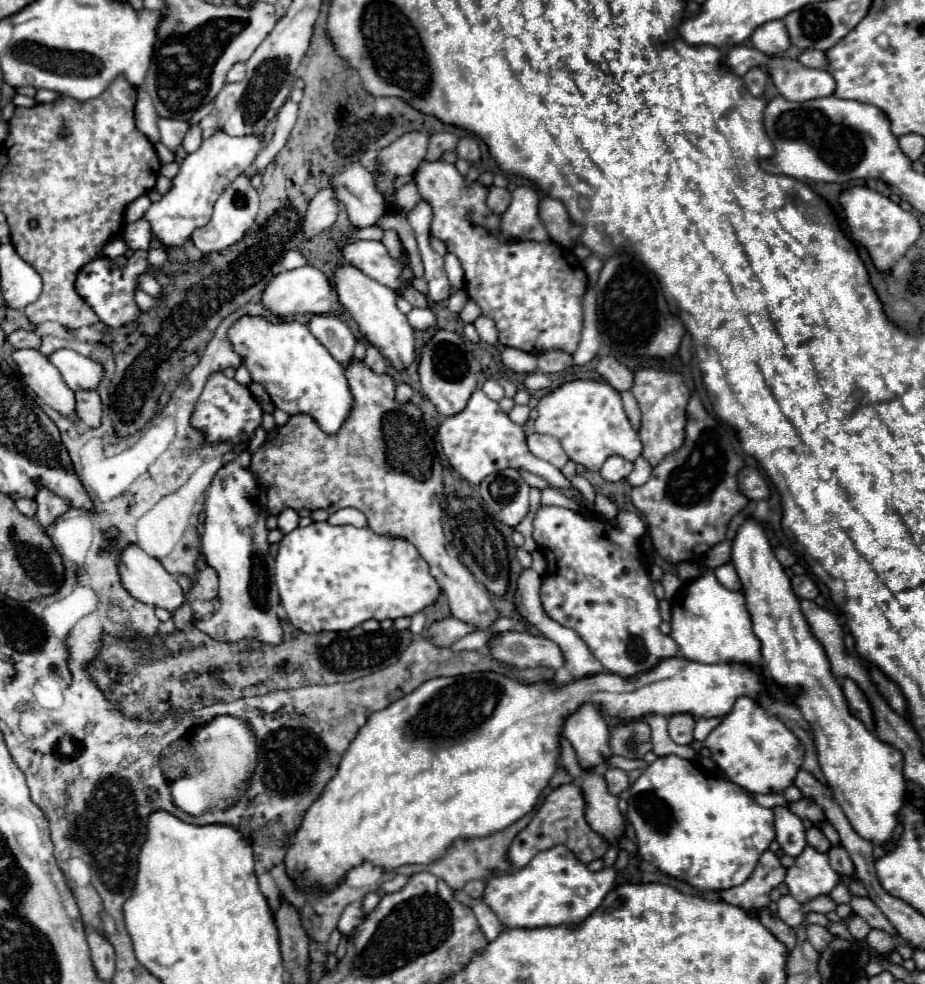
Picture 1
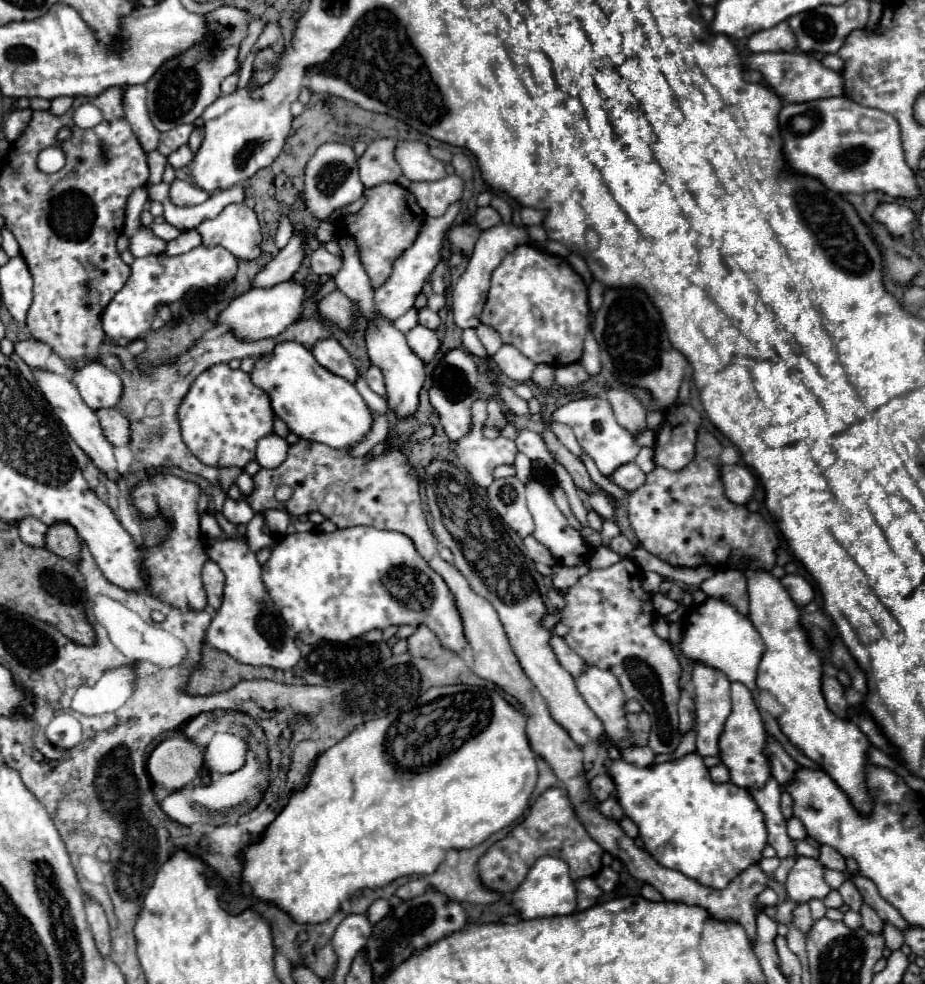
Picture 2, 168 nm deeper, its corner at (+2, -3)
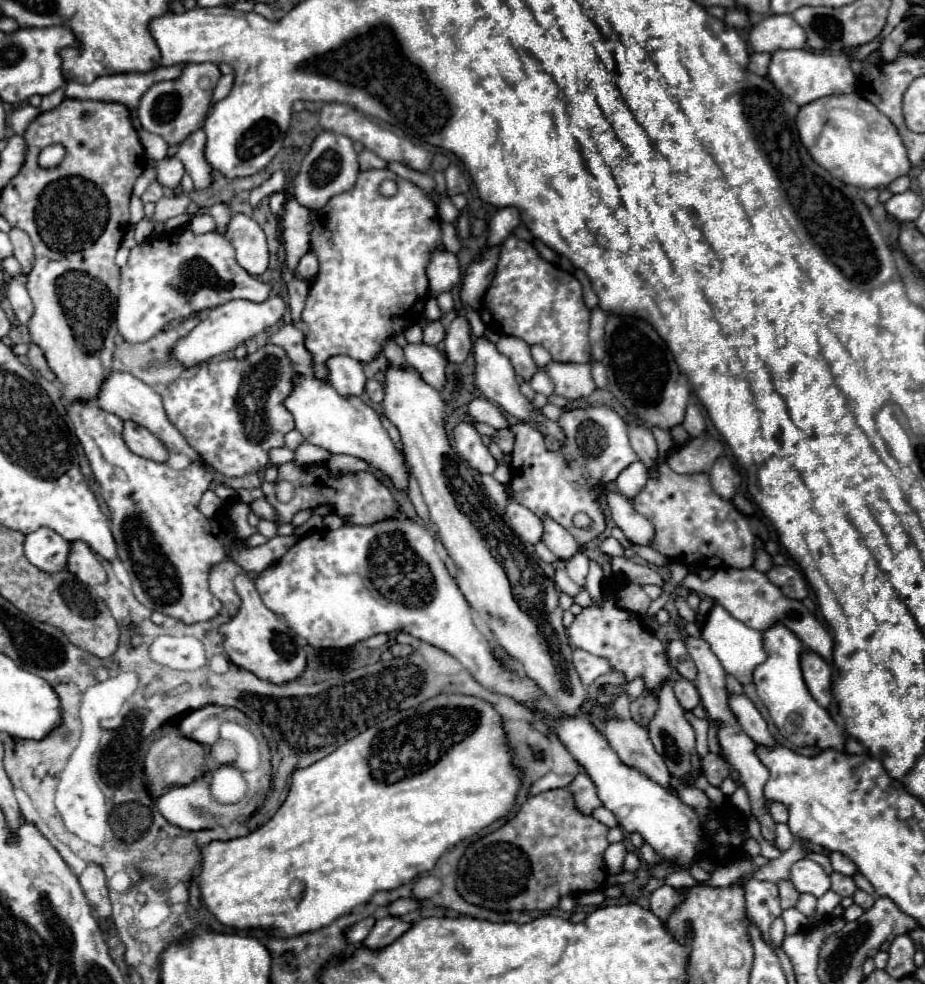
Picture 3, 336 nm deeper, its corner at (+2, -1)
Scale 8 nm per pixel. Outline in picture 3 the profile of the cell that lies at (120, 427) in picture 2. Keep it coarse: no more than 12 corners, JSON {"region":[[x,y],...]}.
{"region":[[124,421],[122,437],[140,457],[164,463],[168,449],[146,427]]}

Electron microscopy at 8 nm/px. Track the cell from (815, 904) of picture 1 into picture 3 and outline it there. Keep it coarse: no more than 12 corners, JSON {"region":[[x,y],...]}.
{"region":[[782,917],[774,921],[770,939],[774,947],[780,947],[784,939]]}

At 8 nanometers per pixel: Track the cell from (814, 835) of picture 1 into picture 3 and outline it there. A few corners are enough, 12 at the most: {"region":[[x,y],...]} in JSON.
{"region":[[830,853],[834,871],[852,877],[856,865],[848,855]]}

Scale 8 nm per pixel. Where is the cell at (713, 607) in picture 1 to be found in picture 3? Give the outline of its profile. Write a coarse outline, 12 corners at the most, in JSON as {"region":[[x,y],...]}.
{"region":[[718,603],[702,639],[742,685],[768,657],[762,633]]}

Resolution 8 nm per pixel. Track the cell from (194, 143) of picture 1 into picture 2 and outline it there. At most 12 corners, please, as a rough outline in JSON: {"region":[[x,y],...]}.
{"region":[[184,145],[168,155],[174,169],[184,169],[192,161],[192,151]]}

